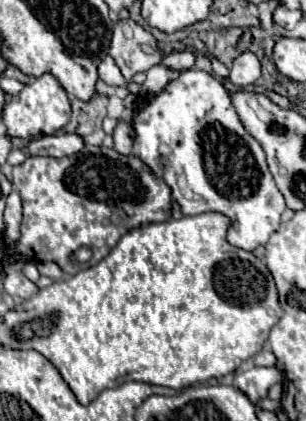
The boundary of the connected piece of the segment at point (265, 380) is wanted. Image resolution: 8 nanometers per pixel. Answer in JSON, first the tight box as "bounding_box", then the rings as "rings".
{"bounding_box":[233,367,281,403],"rings":[[[253,367],[235,373],[233,387],[241,389],[253,403],[267,395],[267,389],[281,379],[281,373],[275,367]]]}

